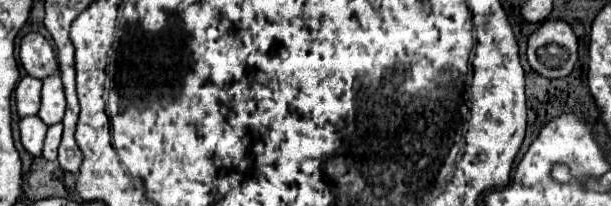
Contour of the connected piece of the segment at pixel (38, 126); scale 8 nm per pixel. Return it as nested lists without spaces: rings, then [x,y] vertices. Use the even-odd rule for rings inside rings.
[[[25,116],[19,120],[19,140],[23,148],[33,156],[41,156],[45,132],[47,132],[47,126],[39,116]]]

